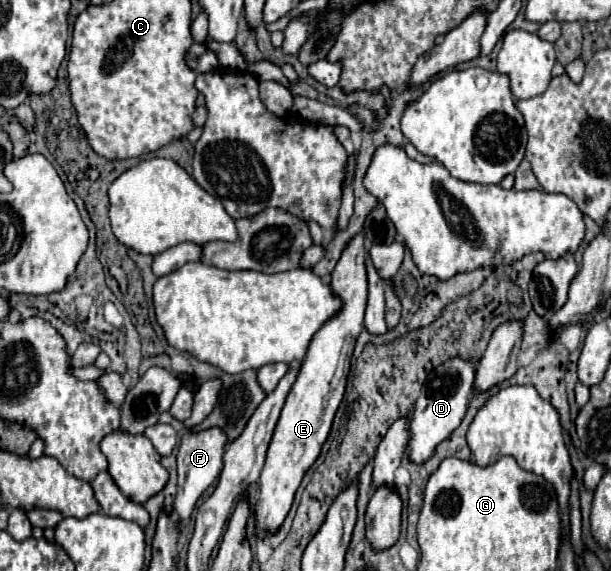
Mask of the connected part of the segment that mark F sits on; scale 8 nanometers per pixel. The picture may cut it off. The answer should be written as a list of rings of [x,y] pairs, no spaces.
[[[163,413],[161,423],[171,423],[177,433],[181,435],[181,445],[179,445],[179,453],[177,453],[177,471],[179,471],[179,483],[177,483],[177,497],[175,497],[175,511],[181,519],[181,523],[185,525],[185,521],[189,519],[197,499],[203,495],[203,491],[217,479],[217,475],[221,473],[223,467],[223,453],[225,453],[225,445],[227,445],[227,433],[221,427],[211,427],[205,431],[191,431],[187,429],[181,421],[177,421],[175,417],[171,417],[169,413]]]

